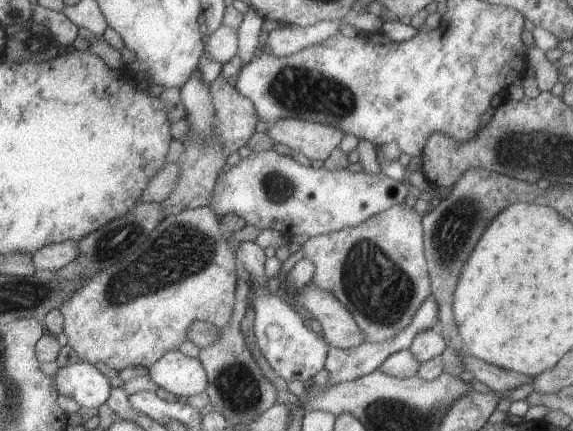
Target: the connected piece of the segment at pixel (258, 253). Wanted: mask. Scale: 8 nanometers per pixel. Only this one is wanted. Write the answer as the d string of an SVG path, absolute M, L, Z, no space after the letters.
M238 242L234 247L234 254L249 274L249 285L252 298L252 305L255 311L253 333L257 340L258 348L265 357L271 369L284 379L300 381L305 383L311 379L317 371L324 369L324 361L329 345L324 337L318 337L310 330L306 318L299 312L288 306L278 295L267 295L264 263L265 255L255 242Z

